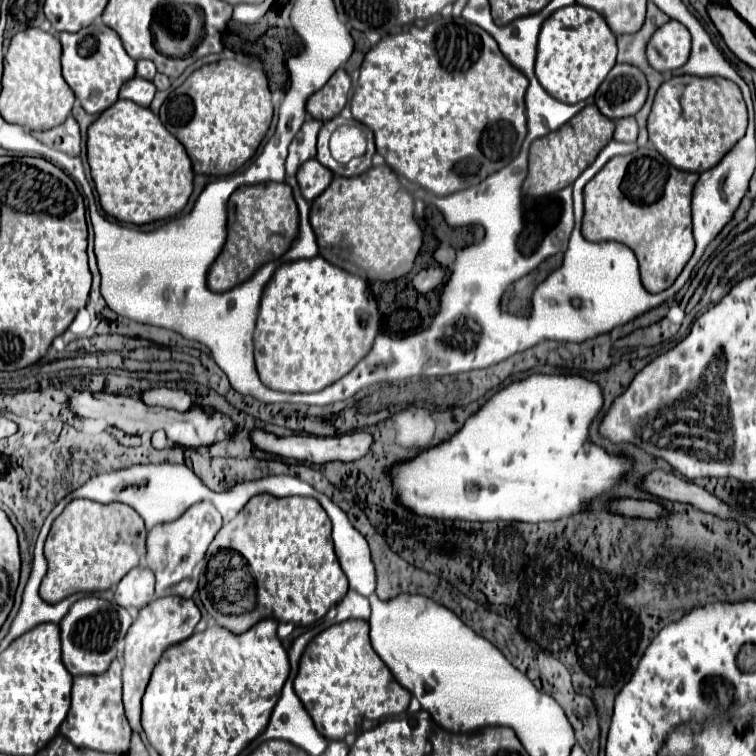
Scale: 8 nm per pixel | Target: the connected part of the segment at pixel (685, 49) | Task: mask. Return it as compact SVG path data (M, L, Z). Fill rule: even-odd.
M666 22L658 28L646 48L648 62L654 70L668 74L688 62L690 56L690 32L680 22Z

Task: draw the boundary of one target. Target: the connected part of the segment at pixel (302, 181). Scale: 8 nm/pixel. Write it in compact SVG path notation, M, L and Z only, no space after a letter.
M312 158L306 164L302 164L302 168L298 170L296 178L298 178L298 184L300 184L302 196L308 202L312 202L314 198L318 198L328 188L328 184L332 182L334 174L332 174L332 170L324 168L318 160Z

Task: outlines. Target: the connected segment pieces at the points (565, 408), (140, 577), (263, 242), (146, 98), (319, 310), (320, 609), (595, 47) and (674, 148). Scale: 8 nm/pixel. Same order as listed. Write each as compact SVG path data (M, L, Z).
M532 374L526 380L514 382L496 392L474 416L466 420L462 430L456 432L450 442L430 448L420 456L420 460L412 460L412 464L396 464L396 492L408 508L432 518L458 518L470 522L542 522L570 516L592 498L604 496L620 476L632 468L630 458L608 456L602 448L586 444L588 426L600 408L602 390L598 384L582 376Z
M134 568L116 586L114 600L122 608L144 608L154 600L154 576L148 568Z
M286 182L240 186L228 202L228 240L208 272L212 292L226 292L246 282L260 266L278 260L298 238L298 206Z
M134 76L120 88L120 98L132 100L140 106L150 106L152 98L156 94L156 88L150 80L140 80L140 76Z
M322 256L282 264L264 288L254 332L254 360L260 380L280 392L320 392L346 376L370 352L378 326L380 312L364 278L326 262Z
M260 494L212 540L198 590L216 624L242 634L266 618L310 626L344 598L348 580L334 554L332 524L316 500Z
M572 4L556 10L544 24L538 40L536 78L538 82L566 104L576 104L596 94L612 66L616 64L616 36L606 20L592 8Z
M674 76L666 80L654 98L648 116L652 146L676 168L686 172L710 170L746 134L748 114L740 88L726 78Z

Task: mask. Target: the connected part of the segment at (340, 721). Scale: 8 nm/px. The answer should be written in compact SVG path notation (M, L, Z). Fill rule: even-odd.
M364 620L334 624L318 634L300 658L294 690L314 720L316 730L330 742L344 740L348 734L358 734L366 722L378 722L380 718L406 712L412 698L374 652L368 636L368 622Z

